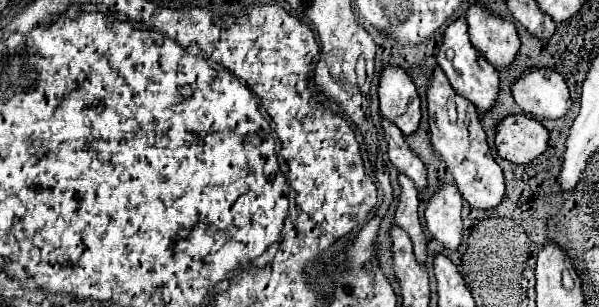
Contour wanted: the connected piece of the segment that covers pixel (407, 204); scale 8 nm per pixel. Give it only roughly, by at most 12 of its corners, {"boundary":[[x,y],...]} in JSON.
{"boundary":[[398,174],[394,222],[408,232],[414,254],[424,264],[426,236],[418,222],[418,190]]}

